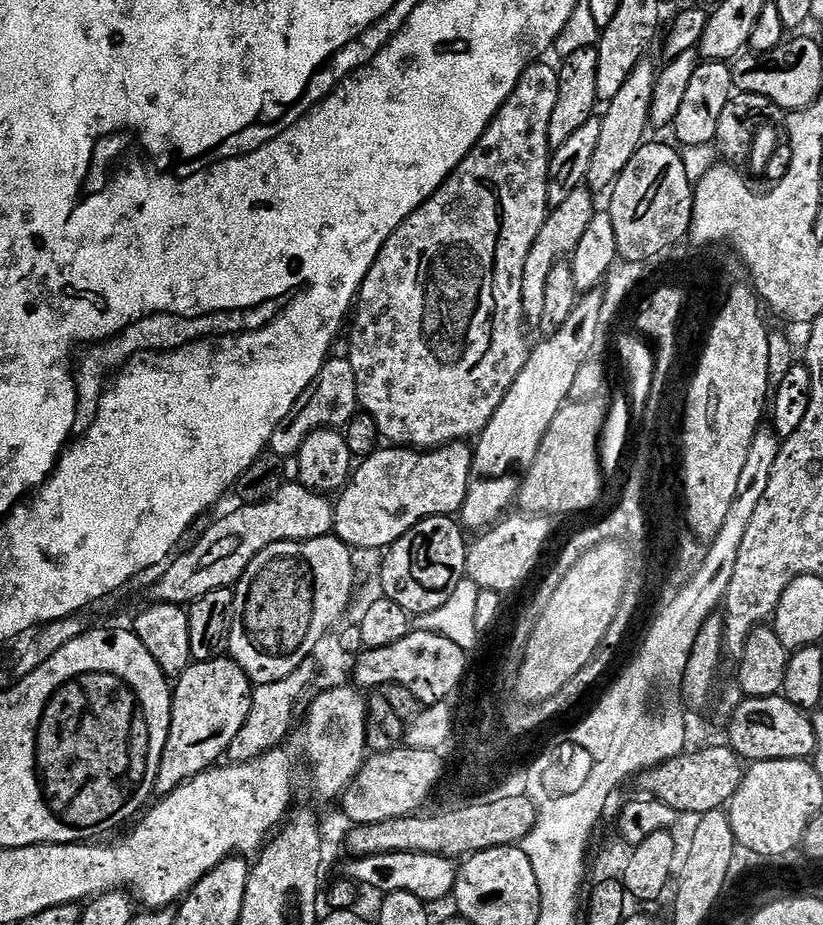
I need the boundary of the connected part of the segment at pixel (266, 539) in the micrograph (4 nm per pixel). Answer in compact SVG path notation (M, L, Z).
M292 482L285 488L284 485L277 487L275 494L266 502L236 508L202 533L189 552L181 551L159 573L160 581L152 588L153 601L190 606L198 598L216 589L233 587L246 566L258 553L266 550L266 546L283 540L313 540L327 536L336 523L333 501L327 495L304 488L299 482Z

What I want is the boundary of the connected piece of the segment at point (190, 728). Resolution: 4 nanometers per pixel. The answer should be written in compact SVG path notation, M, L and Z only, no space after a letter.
M231 658L195 661L178 677L172 690L170 734L158 766L157 797L169 796L178 785L199 772L207 772L219 761L216 760L219 756L227 753L230 742L234 742L238 730L242 730L242 722L250 714L253 687L246 673Z

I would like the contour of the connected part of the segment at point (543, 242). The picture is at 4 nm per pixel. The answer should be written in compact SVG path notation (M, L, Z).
M581 186L562 202L562 206L549 211L542 230L538 230L538 238L534 238L534 246L530 246L530 254L526 254L526 270L522 270L522 310L525 321L536 326L542 318L542 309L545 307L546 282L549 280L550 270L565 258L571 257L578 246L578 238L586 226L590 226L590 218L594 218L598 211L593 193L587 187Z

